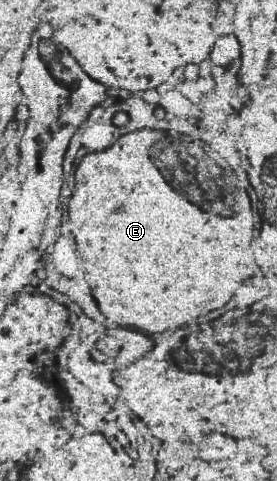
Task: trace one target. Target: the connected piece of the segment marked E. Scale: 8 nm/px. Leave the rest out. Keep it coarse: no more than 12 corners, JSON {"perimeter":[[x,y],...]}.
{"perimeter":[[208,143],[90,153],[72,235],[104,317],[166,335],[254,277]]}

